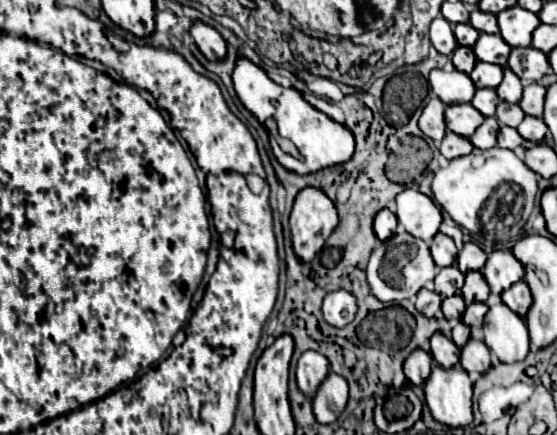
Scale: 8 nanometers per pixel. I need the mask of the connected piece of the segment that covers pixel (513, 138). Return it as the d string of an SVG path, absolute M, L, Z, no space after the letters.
M501 126L497 140L499 140L497 146L509 148L509 150L513 150L513 148L517 148L517 146L523 144L523 138L521 138L519 132L517 132L515 128L511 128L511 126Z

